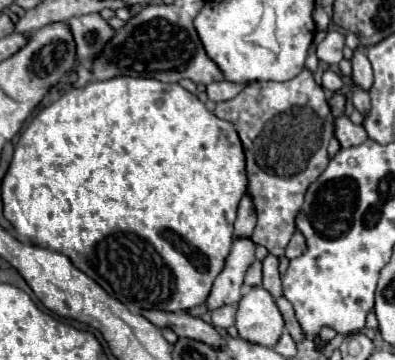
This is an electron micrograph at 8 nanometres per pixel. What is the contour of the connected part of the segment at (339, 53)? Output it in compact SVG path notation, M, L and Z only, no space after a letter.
M329 31L325 39L317 45L317 57L329 65L339 63L343 59L343 47L345 47L345 37L339 31Z

